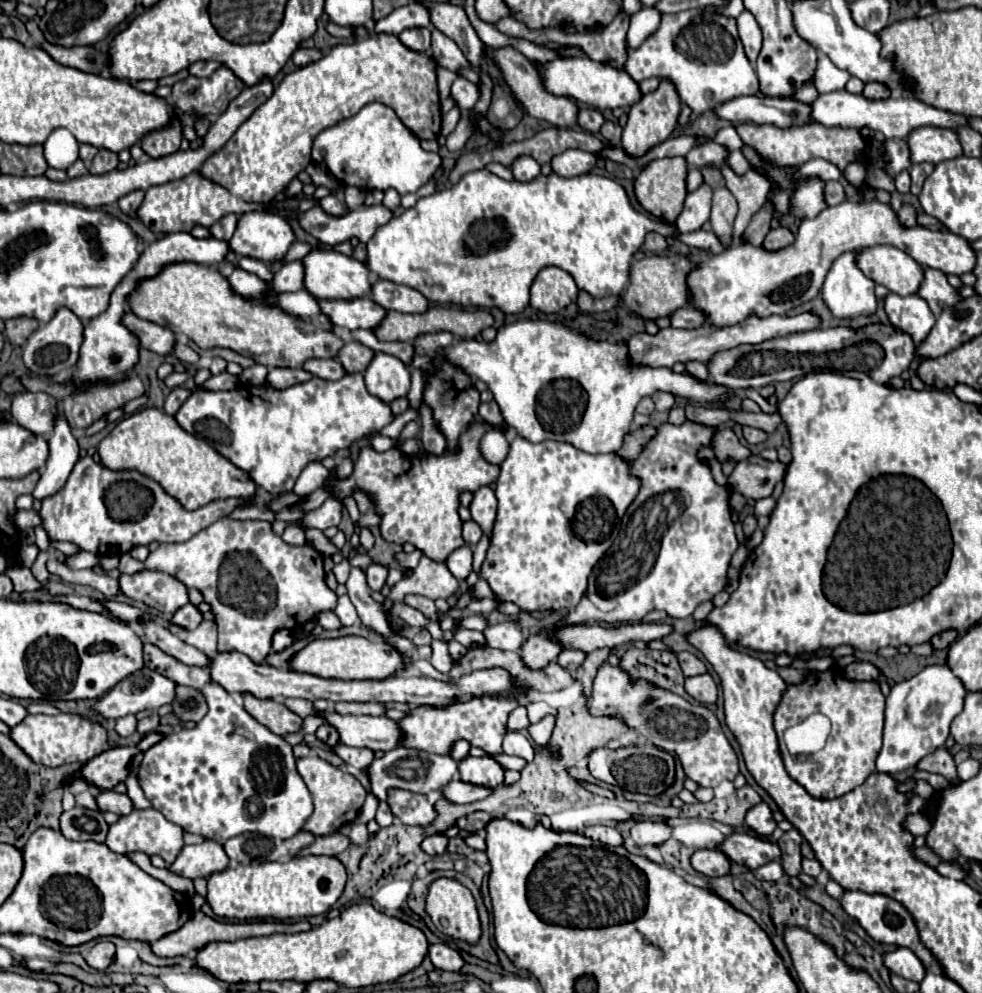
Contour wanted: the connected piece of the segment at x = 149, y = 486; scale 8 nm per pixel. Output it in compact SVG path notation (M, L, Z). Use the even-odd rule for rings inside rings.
M84 457L74 465L64 489L42 501L40 519L50 541L70 541L94 555L124 555L152 541L188 541L204 527L230 515L240 503L244 499L222 499L188 511L156 481L138 471L112 471L92 457Z

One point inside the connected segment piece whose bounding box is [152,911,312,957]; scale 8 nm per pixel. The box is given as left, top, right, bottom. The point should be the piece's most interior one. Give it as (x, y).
(200, 930)

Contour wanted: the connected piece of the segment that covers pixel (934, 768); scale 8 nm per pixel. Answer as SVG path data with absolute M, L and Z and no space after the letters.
M940 747L936 753L924 757L920 763L918 763L918 769L924 769L924 771L930 771L930 773L940 773L944 775L948 781L956 779L956 765L954 765L954 759L952 755L948 753L946 747Z

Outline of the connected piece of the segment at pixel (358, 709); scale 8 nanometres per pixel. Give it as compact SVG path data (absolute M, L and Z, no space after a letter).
M336 703L340 715L384 715L386 707L380 703Z

